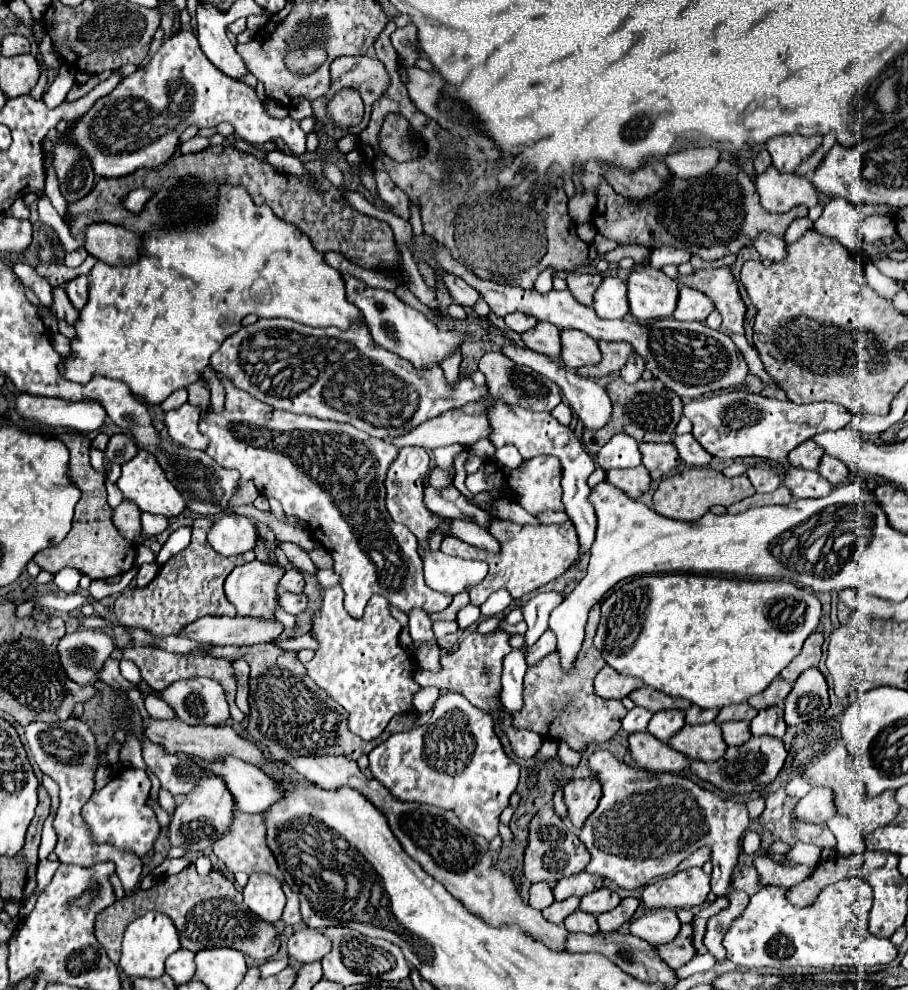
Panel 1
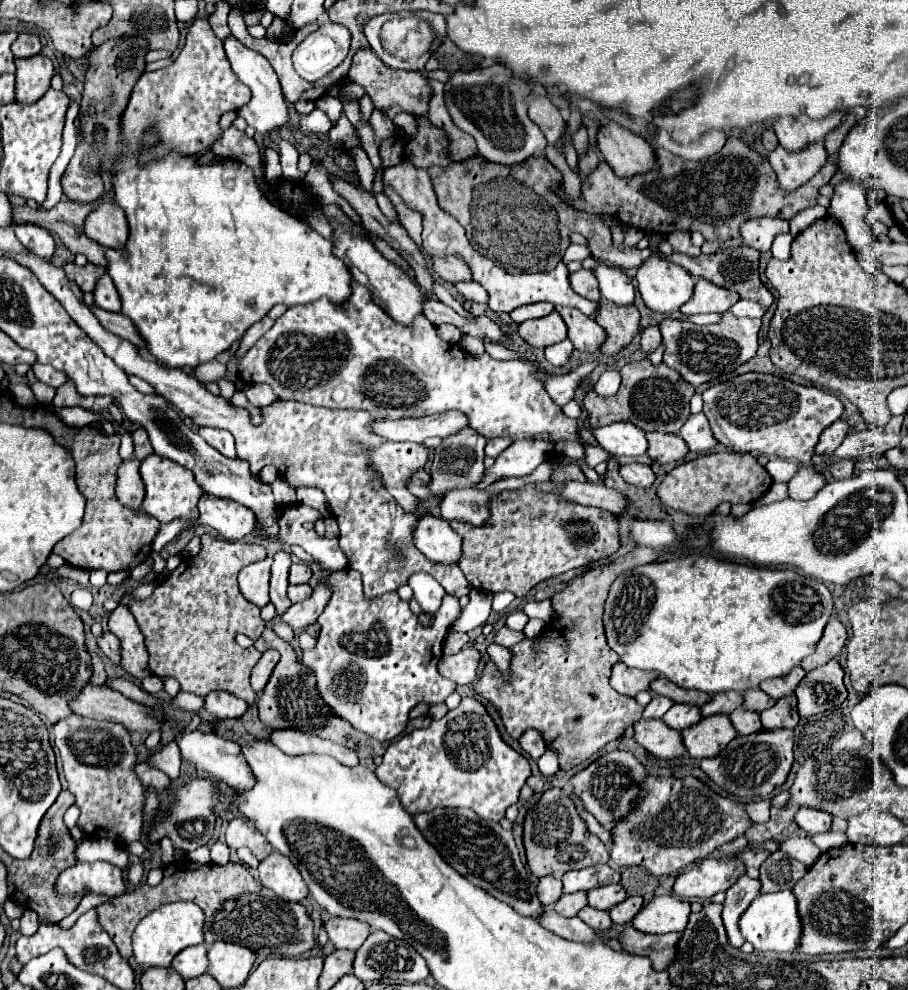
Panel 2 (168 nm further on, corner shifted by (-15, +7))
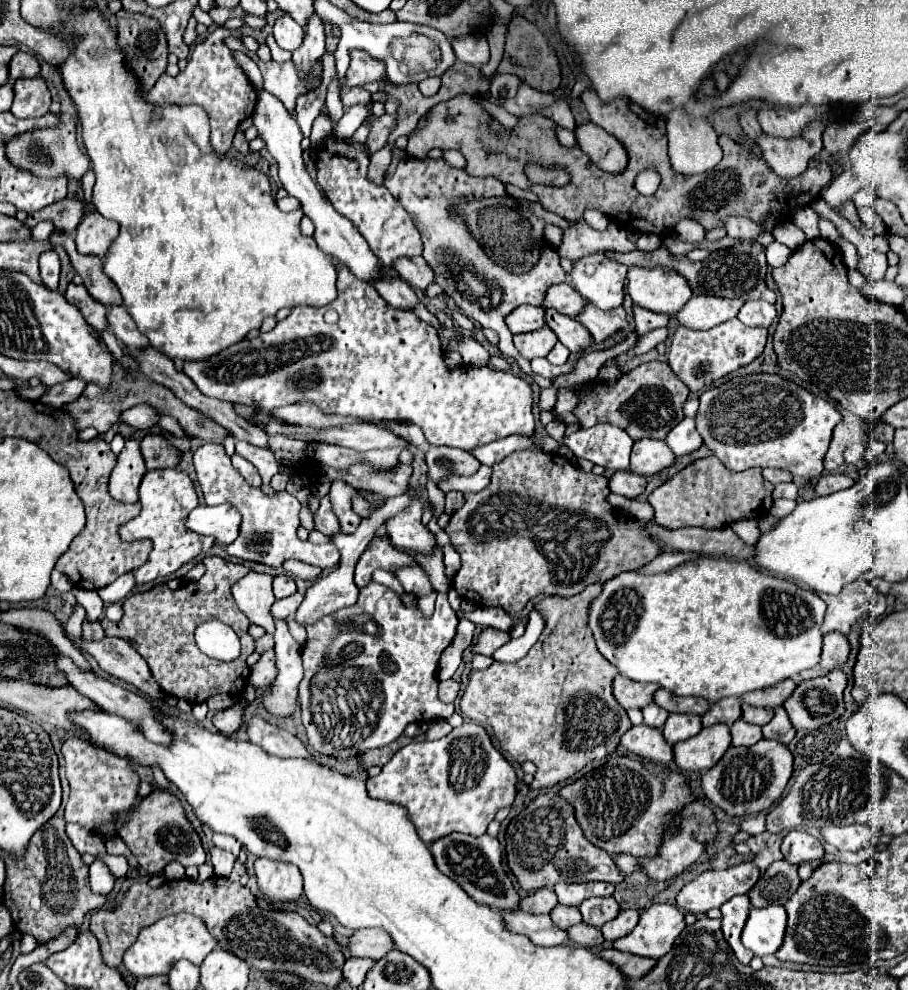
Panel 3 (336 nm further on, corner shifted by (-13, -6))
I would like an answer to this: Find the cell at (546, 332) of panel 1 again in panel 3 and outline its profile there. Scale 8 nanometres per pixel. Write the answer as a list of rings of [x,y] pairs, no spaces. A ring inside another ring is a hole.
[[[544,326],[542,330],[536,330],[536,332],[514,336],[514,346],[520,352],[520,356],[526,360],[532,360],[538,356],[548,356],[548,352],[554,348],[556,342],[558,342],[558,338],[548,326]]]

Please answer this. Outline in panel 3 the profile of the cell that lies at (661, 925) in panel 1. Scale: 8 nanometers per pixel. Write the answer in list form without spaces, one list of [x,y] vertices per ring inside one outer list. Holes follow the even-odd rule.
[[[652,904],[640,914],[638,926],[624,938],[614,942],[614,948],[638,956],[662,958],[674,940],[686,928],[684,914],[670,904]]]

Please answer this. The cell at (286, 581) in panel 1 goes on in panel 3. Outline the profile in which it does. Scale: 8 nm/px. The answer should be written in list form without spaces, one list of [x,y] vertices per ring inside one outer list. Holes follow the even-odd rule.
[[[280,574],[280,576],[274,578],[274,596],[276,598],[284,598],[284,596],[290,596],[294,592],[298,592],[298,588],[296,588],[296,582],[290,576]]]

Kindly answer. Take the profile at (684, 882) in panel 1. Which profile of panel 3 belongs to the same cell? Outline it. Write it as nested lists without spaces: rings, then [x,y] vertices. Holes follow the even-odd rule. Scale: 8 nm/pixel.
[[[750,862],[726,870],[706,870],[680,890],[676,896],[678,908],[692,914],[720,908],[732,896],[746,894],[756,884],[758,876],[758,868]]]

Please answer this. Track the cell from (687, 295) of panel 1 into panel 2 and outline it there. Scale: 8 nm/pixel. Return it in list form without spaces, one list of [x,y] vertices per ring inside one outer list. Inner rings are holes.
[[[698,279],[694,287],[692,299],[680,307],[684,315],[698,315],[698,313],[724,313],[740,299],[738,293],[718,287],[706,279]]]

